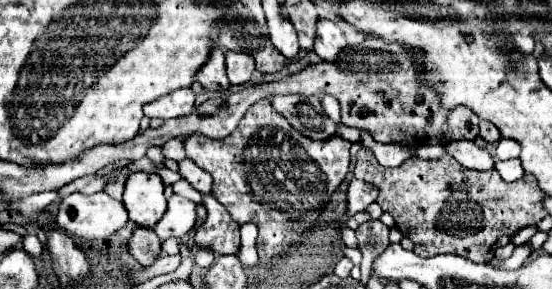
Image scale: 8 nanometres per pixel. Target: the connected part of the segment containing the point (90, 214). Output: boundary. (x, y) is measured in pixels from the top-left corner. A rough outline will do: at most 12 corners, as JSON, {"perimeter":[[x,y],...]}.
{"perimeter":[[106,193],[62,199],[56,227],[72,237],[106,239],[128,223]]}

